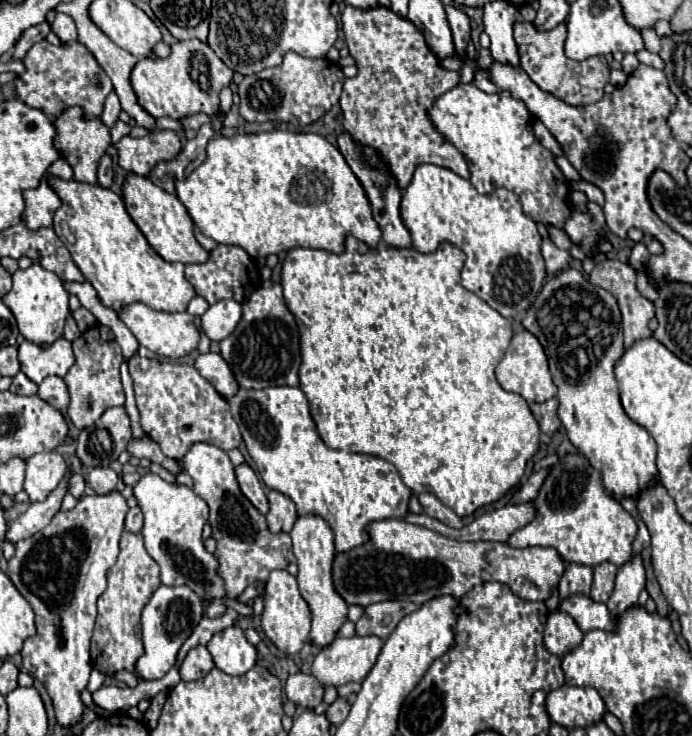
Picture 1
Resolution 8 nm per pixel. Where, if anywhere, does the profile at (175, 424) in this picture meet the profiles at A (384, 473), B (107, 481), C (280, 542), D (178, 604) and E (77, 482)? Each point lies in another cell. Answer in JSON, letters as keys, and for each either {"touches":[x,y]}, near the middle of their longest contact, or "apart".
{"A":{"touches":[234,420]},"B":"apart","C":{"touches":[203,441]},"D":"apart","E":"apart"}

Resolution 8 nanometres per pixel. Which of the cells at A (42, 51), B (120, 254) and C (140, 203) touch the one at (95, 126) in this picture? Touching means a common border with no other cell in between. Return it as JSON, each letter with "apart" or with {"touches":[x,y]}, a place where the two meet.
{"A":{"touches":[79,108]},"B":{"touches":[84,182]},"C":"apart"}

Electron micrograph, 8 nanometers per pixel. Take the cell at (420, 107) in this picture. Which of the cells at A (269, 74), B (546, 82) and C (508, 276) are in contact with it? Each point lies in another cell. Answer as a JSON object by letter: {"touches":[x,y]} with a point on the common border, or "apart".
{"A":{"touches":[341,91]},"B":"apart","C":{"touches":[434,165]}}

